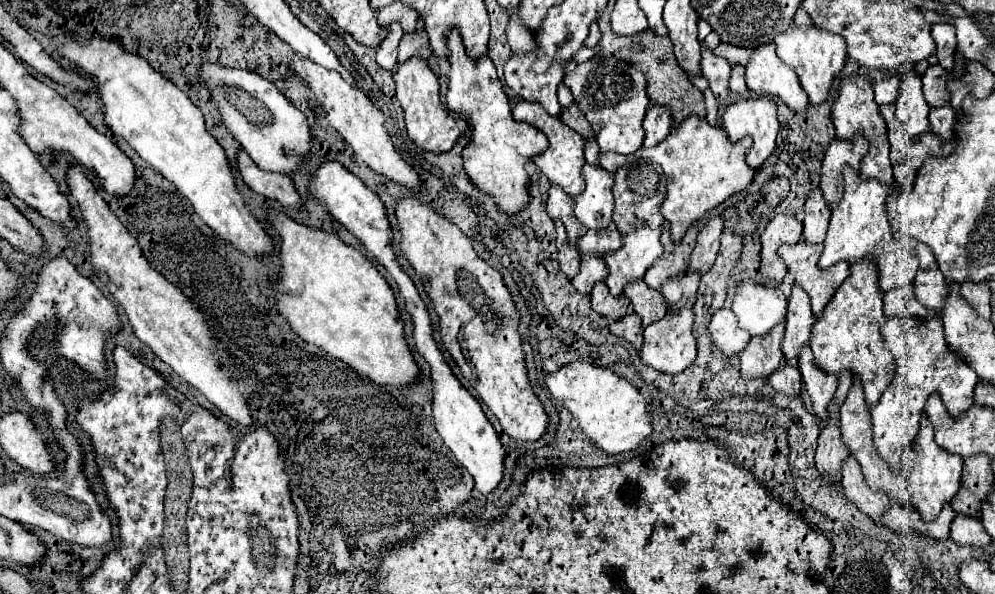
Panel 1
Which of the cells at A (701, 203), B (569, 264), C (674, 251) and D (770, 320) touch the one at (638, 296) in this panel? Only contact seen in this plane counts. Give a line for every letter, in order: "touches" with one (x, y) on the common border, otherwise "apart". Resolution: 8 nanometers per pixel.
A: apart
B: apart
C: touches (650, 286)
D: apart

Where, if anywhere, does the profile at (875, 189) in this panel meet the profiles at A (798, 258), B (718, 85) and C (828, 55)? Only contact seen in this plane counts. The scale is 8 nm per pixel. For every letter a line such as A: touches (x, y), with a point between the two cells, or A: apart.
A: touches (832, 264)
B: apart
C: apart

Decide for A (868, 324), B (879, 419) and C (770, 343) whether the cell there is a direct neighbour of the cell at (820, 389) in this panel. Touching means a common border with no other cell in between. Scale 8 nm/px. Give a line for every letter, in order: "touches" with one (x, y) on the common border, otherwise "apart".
A: touches (818, 364)
B: apart
C: apart

